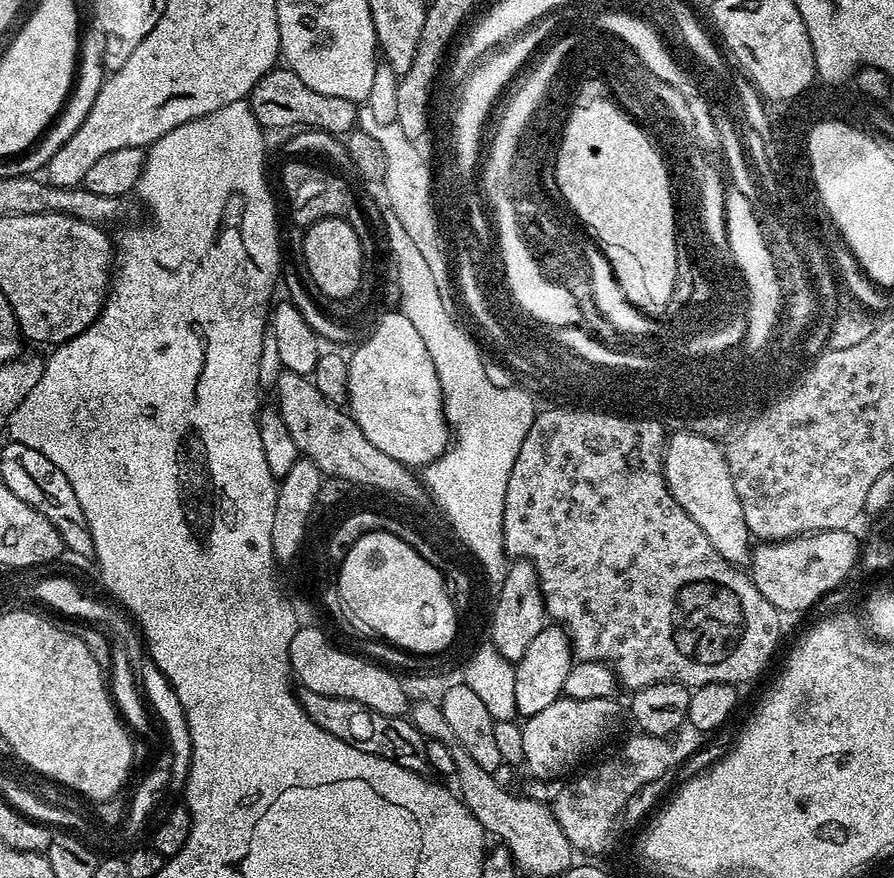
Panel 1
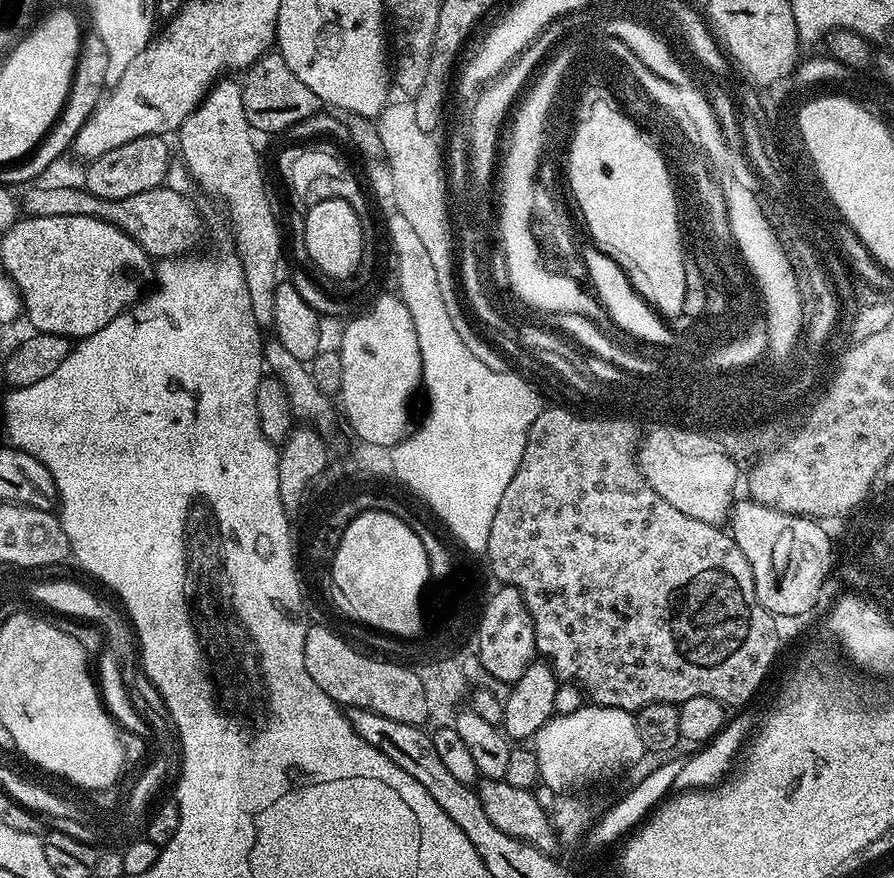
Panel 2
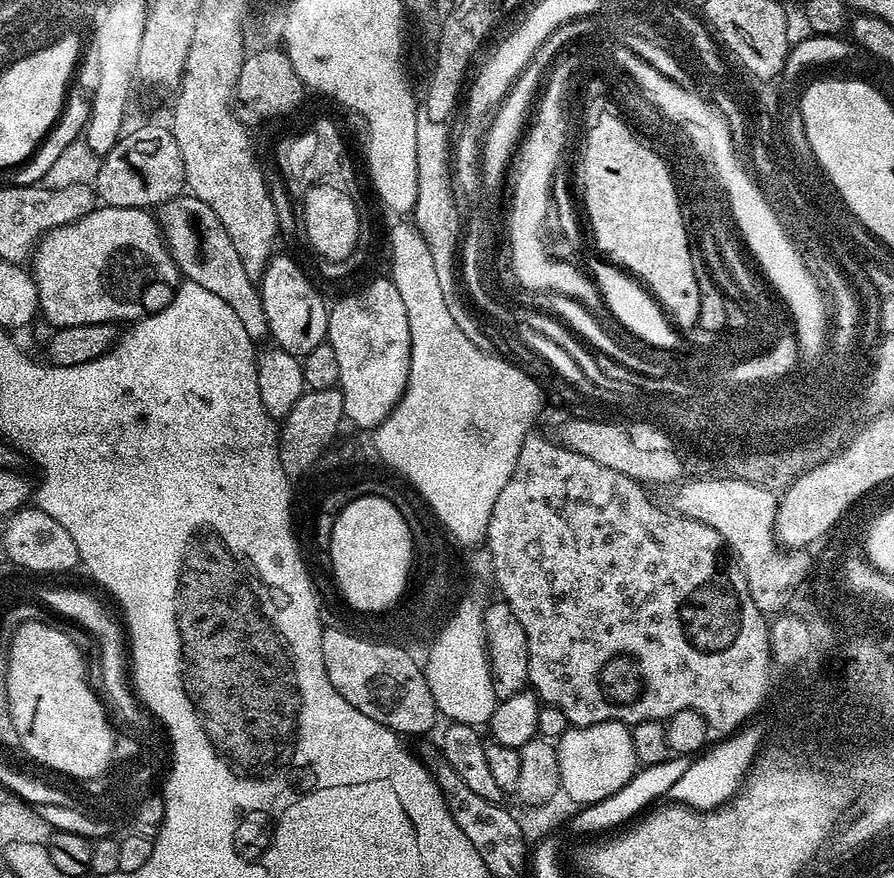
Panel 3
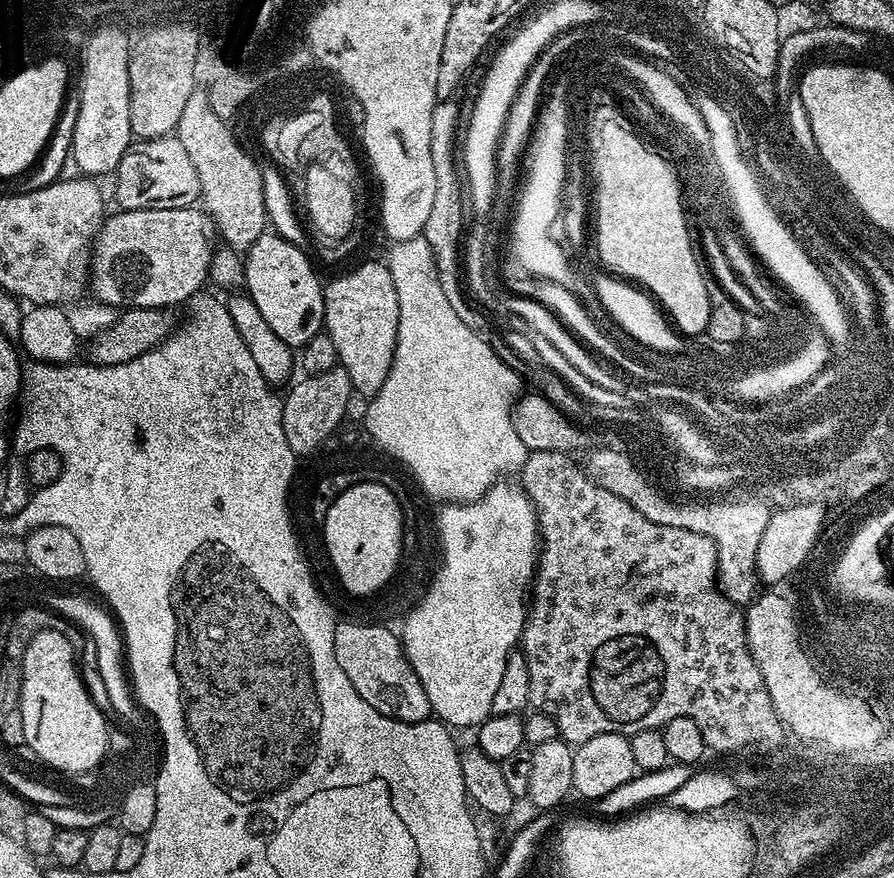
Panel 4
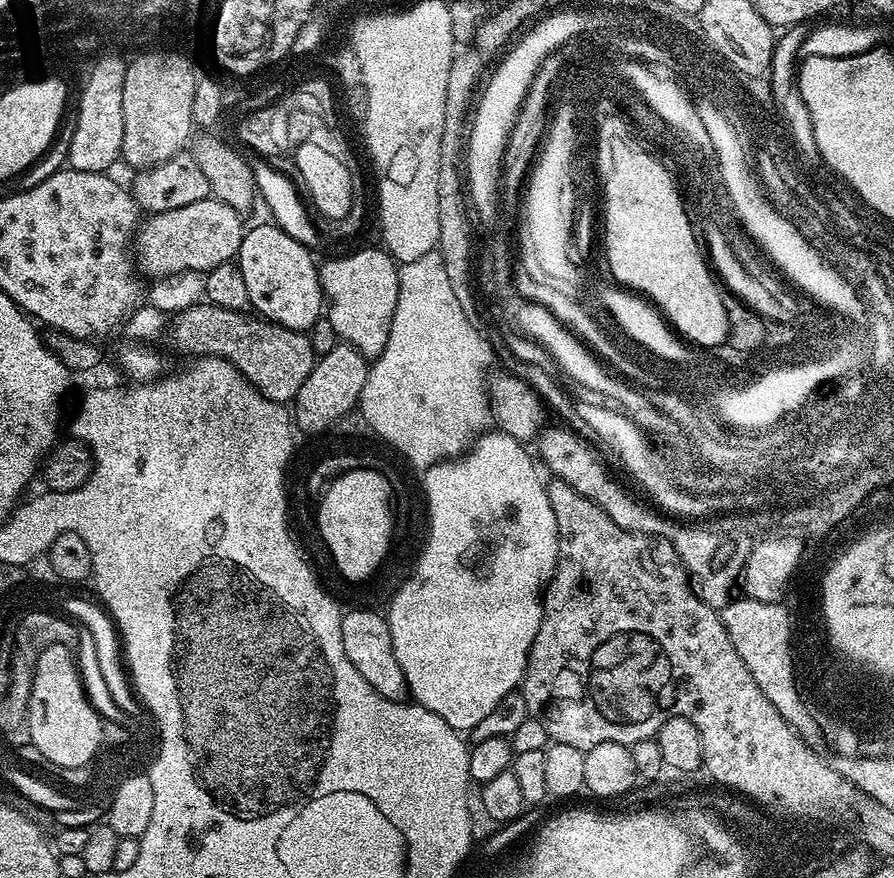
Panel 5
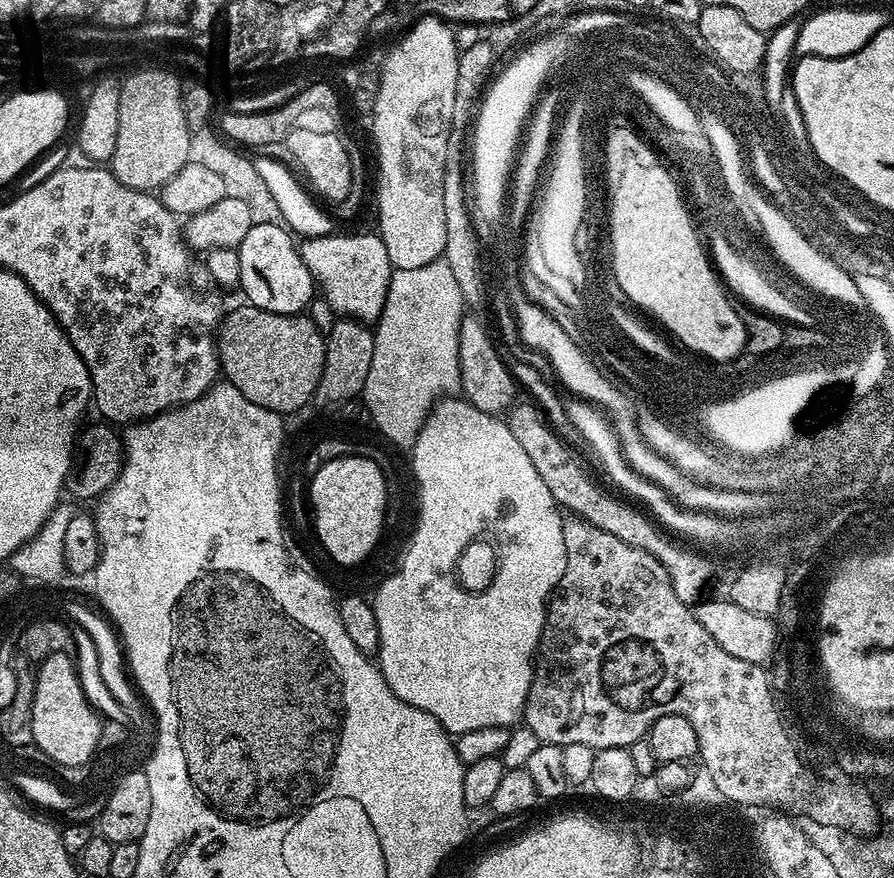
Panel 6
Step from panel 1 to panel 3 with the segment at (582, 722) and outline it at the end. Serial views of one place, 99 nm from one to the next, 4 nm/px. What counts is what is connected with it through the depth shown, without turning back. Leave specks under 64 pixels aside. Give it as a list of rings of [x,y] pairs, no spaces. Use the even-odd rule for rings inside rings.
[[[621,720],[598,722],[594,726],[565,727],[559,740],[555,741],[558,754],[560,788],[581,806],[602,802],[618,790],[622,790],[638,771],[634,754],[632,730]]]

